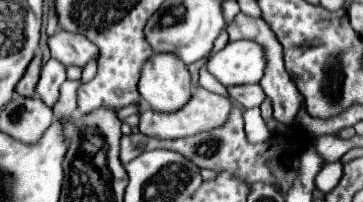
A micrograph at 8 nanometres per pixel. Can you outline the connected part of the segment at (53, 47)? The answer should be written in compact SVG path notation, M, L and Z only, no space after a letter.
M58 29L52 37L48 37L48 47L52 51L52 57L64 65L84 67L92 57L98 55L98 47L84 35L68 33L64 29Z

